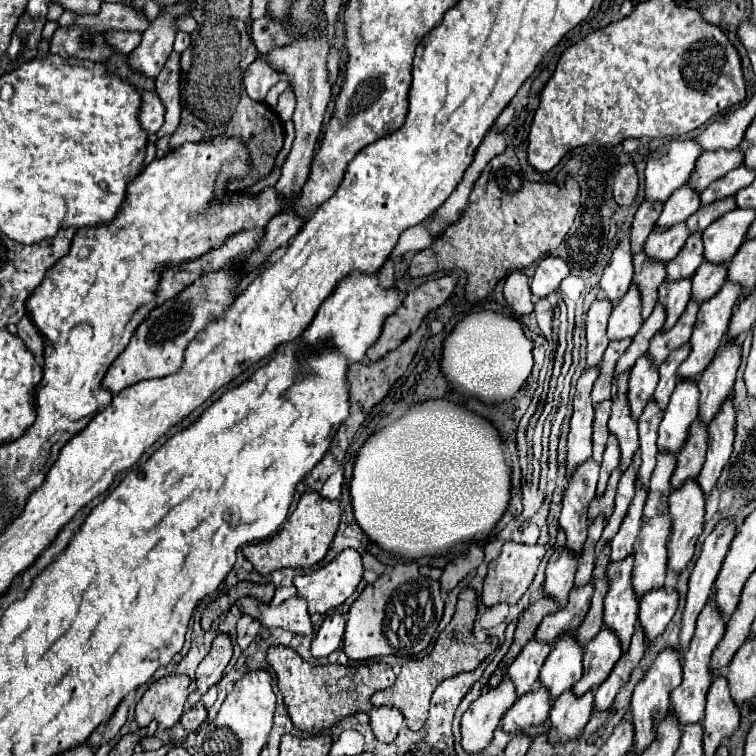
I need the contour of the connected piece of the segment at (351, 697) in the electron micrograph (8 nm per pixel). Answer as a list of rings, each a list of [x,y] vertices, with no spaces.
[[[272,646],[266,654],[266,660],[278,676],[278,688],[284,696],[284,706],[292,724],[304,732],[324,732],[338,720],[356,714],[358,698],[372,696],[376,684],[394,684],[396,678],[388,664],[312,666],[288,646]]]

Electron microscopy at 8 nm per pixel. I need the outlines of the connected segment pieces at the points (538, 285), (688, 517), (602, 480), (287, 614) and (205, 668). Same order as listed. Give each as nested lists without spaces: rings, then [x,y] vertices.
[[[546,256],[536,266],[536,272],[530,280],[530,290],[536,298],[544,298],[550,292],[554,292],[568,274],[570,274],[570,270],[562,258]]]
[[[686,480],[668,498],[672,534],[668,540],[668,568],[682,572],[694,556],[694,546],[704,524],[704,492],[696,480]]]
[[[610,434],[608,444],[606,444],[606,450],[604,450],[602,464],[600,464],[600,478],[598,478],[598,490],[596,490],[596,494],[598,494],[598,496],[606,490],[608,476],[610,476],[610,472],[612,472],[614,468],[618,468],[618,460],[620,460],[618,440],[616,440],[616,436],[614,436],[614,434]]]
[[[294,596],[278,606],[274,604],[262,604],[256,598],[240,598],[236,602],[242,614],[252,616],[266,628],[284,628],[294,634],[306,636],[312,634],[312,624],[310,624],[310,614],[306,608],[306,600],[300,596]]]
[[[218,634],[216,640],[212,642],[210,652],[206,654],[206,658],[198,664],[196,668],[196,688],[194,692],[190,692],[188,696],[188,704],[194,706],[198,704],[200,696],[214,684],[220,682],[224,668],[228,666],[232,658],[232,644],[230,644],[230,636],[228,634]]]

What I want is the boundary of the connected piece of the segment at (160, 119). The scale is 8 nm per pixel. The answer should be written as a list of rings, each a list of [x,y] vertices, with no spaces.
[[[142,92],[140,98],[142,98],[142,108],[138,120],[148,134],[156,134],[164,124],[164,106],[156,92]]]

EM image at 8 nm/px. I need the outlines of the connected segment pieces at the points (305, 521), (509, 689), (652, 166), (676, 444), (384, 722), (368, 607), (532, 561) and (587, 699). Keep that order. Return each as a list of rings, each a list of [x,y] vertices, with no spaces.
[[[304,492],[296,510],[290,514],[290,518],[286,520],[286,524],[282,526],[278,534],[262,542],[248,544],[242,548],[242,552],[262,576],[282,568],[310,568],[326,556],[334,540],[334,534],[338,530],[340,516],[342,516],[342,510],[338,500],[322,498],[318,492]]]
[[[506,676],[496,688],[484,692],[468,706],[462,716],[462,746],[466,752],[476,754],[490,744],[502,714],[516,702],[516,698],[514,684]]]
[[[670,140],[650,152],[646,162],[646,200],[666,202],[674,190],[688,182],[702,152],[696,140]]]
[[[684,378],[676,384],[670,404],[660,422],[658,448],[678,454],[688,436],[690,424],[698,416],[698,384],[694,378]]]
[[[372,706],[370,708],[370,726],[374,730],[374,736],[380,742],[392,742],[398,734],[398,730],[404,726],[404,716],[394,706]]]
[[[396,564],[392,572],[382,574],[374,584],[368,584],[356,598],[348,612],[348,622],[342,614],[328,614],[312,640],[312,656],[330,656],[340,642],[350,660],[368,660],[376,656],[412,656],[428,648],[440,618],[444,612],[444,600],[440,594],[440,582],[422,578],[418,564]]]
[[[504,542],[500,556],[488,564],[488,574],[484,578],[484,590],[482,590],[484,606],[494,606],[500,602],[516,604],[522,598],[522,594],[530,588],[530,584],[536,576],[536,570],[544,558],[544,552],[546,550],[540,544],[526,546],[526,544],[518,544],[518,542]]]
[[[594,690],[584,696],[574,696],[574,692],[564,692],[554,700],[550,710],[550,742],[568,742],[580,736],[590,714],[594,710]]]

